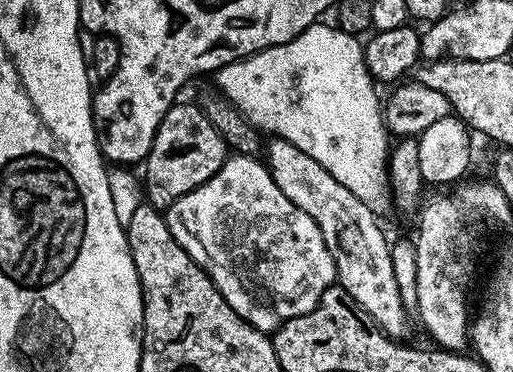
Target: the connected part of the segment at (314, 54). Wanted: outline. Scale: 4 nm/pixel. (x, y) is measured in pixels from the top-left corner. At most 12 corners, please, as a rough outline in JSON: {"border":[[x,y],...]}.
{"border":[[319,21],[216,72],[259,132],[390,211],[363,44]]}

